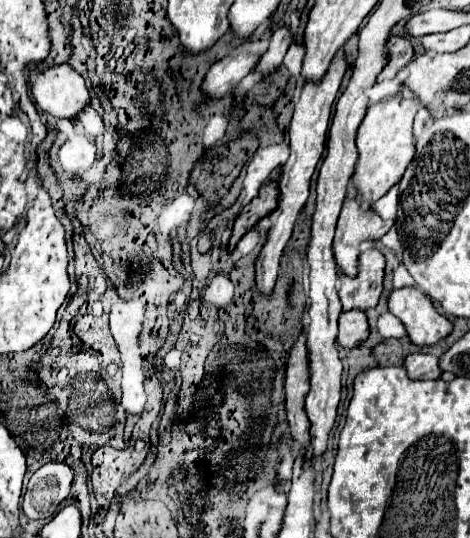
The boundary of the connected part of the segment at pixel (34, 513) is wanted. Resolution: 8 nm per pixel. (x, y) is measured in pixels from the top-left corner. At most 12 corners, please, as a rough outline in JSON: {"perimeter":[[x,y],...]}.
{"perimeter":[[72,468],[36,470],[24,492],[28,520],[52,518],[70,494]]}

